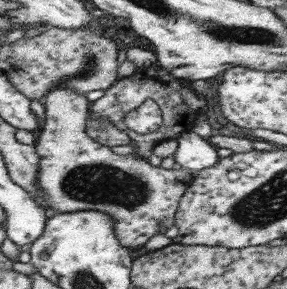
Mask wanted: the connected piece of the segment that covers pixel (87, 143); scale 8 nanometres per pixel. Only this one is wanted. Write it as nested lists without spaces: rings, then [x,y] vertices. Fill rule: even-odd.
[[[60,85],[48,89],[48,92],[45,92],[43,96],[43,107],[44,107],[44,119],[39,127],[39,131],[35,133],[35,141],[33,147],[35,148],[36,154],[38,155],[38,168],[37,175],[35,180],[35,185],[39,188],[41,192],[41,197],[34,197],[35,201],[45,210],[45,213],[73,213],[81,210],[95,210],[103,213],[108,213],[113,220],[113,229],[115,230],[116,238],[119,240],[121,245],[124,245],[126,250],[132,251],[139,249],[145,243],[145,240],[148,240],[154,233],[158,233],[160,225],[164,228],[168,228],[173,225],[174,213],[177,209],[177,204],[179,198],[182,196],[182,193],[186,190],[186,187],[190,184],[191,180],[195,176],[194,170],[186,170],[181,168],[178,170],[174,169],[164,169],[162,167],[151,166],[148,161],[132,155],[116,155],[112,153],[109,147],[102,146],[96,141],[93,141],[85,132],[84,122],[89,114],[89,102],[86,100],[84,95],[81,95],[79,92],[76,92],[70,87],[61,87]]]

